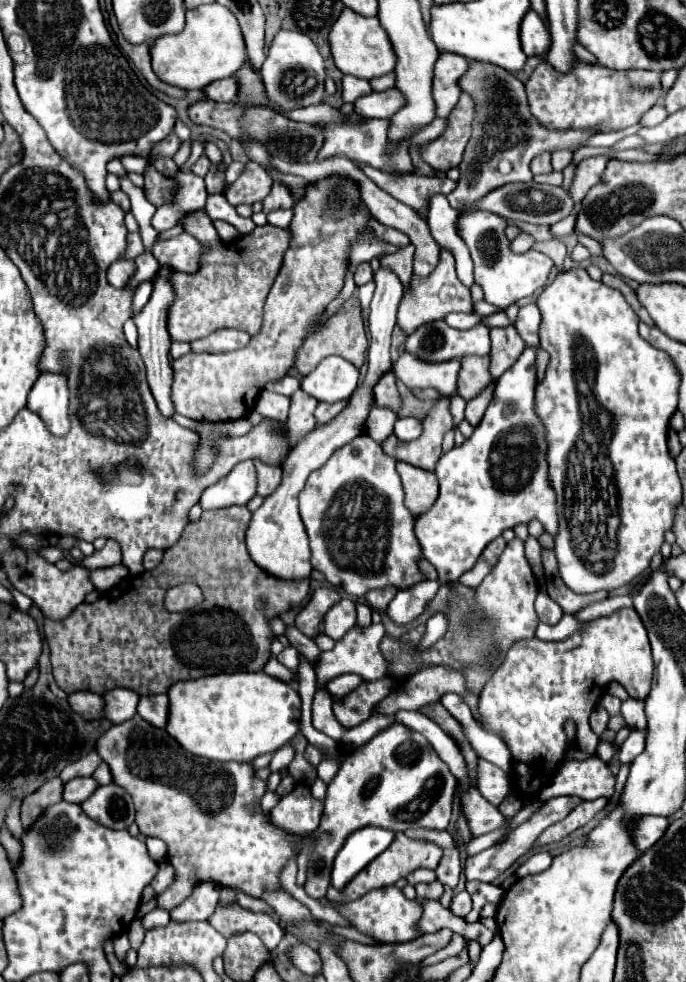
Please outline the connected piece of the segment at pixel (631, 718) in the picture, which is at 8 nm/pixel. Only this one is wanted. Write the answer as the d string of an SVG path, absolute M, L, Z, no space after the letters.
M628 698L622 702L622 716L626 720L626 726L630 728L644 728L646 716L644 716L644 700Z

